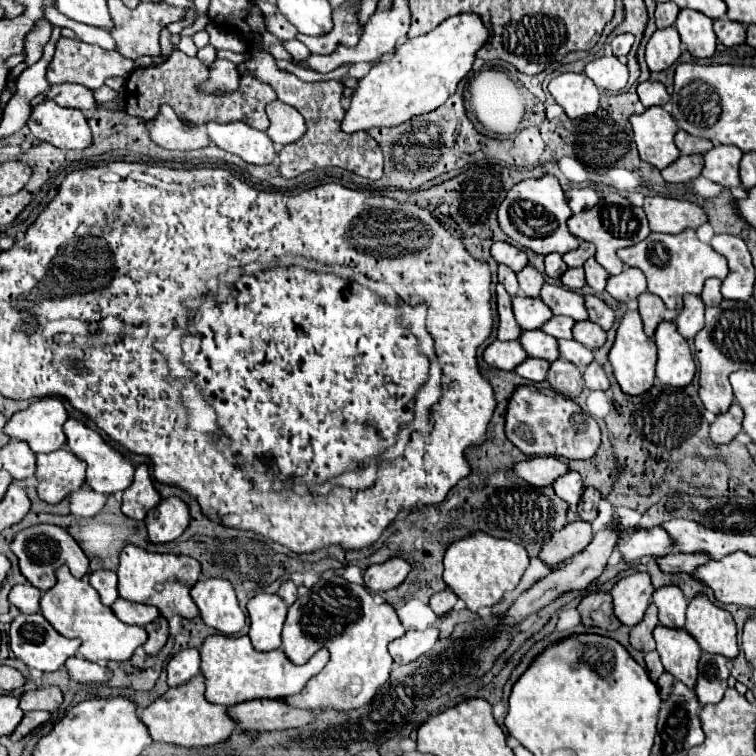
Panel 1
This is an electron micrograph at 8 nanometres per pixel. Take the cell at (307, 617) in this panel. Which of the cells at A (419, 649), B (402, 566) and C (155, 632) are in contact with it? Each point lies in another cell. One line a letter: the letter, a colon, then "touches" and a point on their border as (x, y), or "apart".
A: touches (387, 646)
B: touches (367, 588)
C: apart

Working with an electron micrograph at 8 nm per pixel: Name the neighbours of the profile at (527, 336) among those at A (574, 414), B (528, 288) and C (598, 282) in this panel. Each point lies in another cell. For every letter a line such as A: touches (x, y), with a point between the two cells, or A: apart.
A: apart
B: apart
C: apart

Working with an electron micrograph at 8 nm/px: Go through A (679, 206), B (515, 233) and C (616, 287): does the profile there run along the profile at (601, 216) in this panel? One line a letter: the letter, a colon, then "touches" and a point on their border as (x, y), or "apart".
A: touches (646, 218)
B: touches (569, 230)
C: touches (618, 273)

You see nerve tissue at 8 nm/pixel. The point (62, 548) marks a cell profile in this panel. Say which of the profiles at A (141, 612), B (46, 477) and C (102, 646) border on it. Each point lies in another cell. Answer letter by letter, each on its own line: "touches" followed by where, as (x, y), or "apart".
A: apart
B: apart
C: touches (69, 573)

